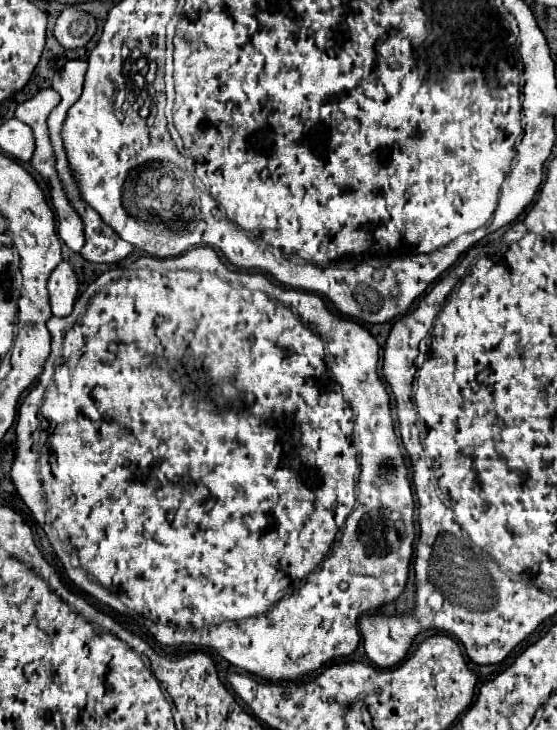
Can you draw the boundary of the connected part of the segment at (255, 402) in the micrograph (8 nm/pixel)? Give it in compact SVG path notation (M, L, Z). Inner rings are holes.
M208 246L195 247L177 257L141 257L129 265L129 269L119 267L103 273L75 303L75 307L85 309L75 309L71 317L55 319L55 325L49 327L49 331L61 339L61 355L53 359L53 375L49 375L49 383L45 383L45 379L37 379L37 385L21 403L17 421L17 457L11 469L11 479L35 519L43 527L53 527L47 537L53 543L53 550L61 559L67 577L81 591L101 601L103 605L113 607L117 613L143 619L143 625L163 645L181 645L187 639L193 645L215 649L231 665L245 669L251 675L276 683L297 679L329 661L347 657L357 649L361 641L357 619L363 613L369 613L383 603L395 601L401 595L407 583L415 541L412 486L409 484L411 482L403 453L395 437L389 395L377 375L379 345L373 335L359 323L325 311L327 307L323 299L317 297L319 295L297 289L287 291L279 285L273 285L259 273L231 271ZM299 319L309 325L323 341ZM35 401L43 401L37 415Z

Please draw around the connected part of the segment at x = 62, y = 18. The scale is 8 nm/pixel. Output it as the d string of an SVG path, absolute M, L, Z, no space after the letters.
M75 5L65 7L59 13L55 29L53 29L57 41L65 49L83 47L95 35L95 17L85 11L77 11L77 9L79 7Z

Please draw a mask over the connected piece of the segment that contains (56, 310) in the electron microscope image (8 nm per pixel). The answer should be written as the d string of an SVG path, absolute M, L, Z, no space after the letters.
M67 261L59 263L59 267L51 273L47 281L47 291L49 291L51 313L55 317L69 315L77 295L77 277Z

